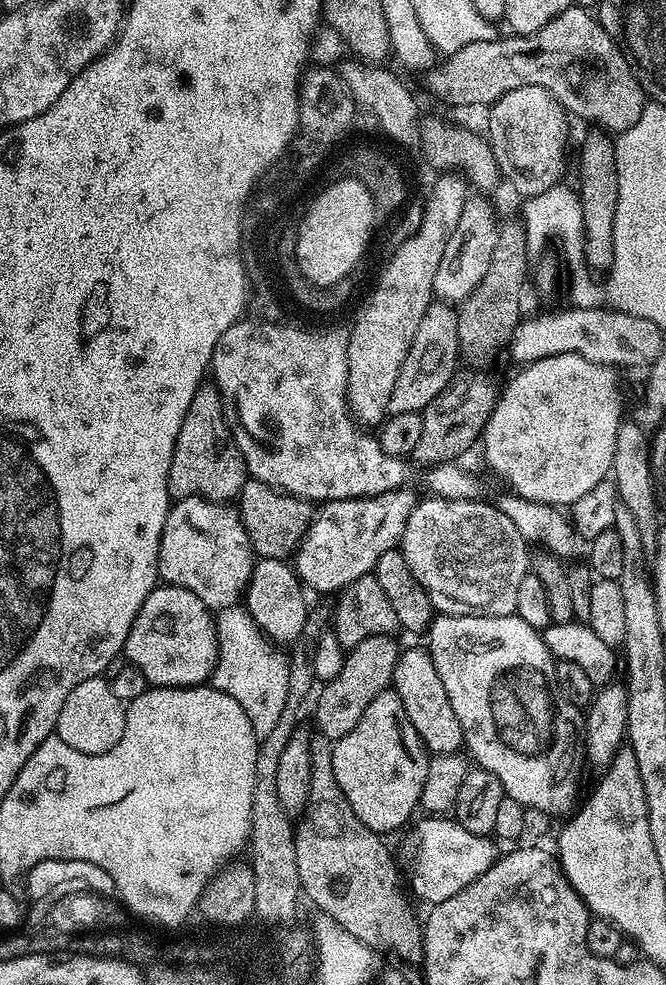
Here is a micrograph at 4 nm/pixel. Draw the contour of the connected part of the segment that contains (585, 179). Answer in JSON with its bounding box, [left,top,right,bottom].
[580,130,618,270]

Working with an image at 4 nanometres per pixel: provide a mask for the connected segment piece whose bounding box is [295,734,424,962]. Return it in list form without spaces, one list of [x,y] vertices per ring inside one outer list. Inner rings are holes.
[[[313,735],[310,742],[310,792],[305,801],[302,815],[296,829],[296,861],[298,862],[298,878],[305,897],[312,899],[312,904],[323,915],[329,916],[342,930],[354,934],[373,950],[392,950],[408,960],[416,962],[424,959],[424,942],[422,939],[421,921],[412,914],[407,900],[400,893],[396,883],[400,876],[396,873],[396,864],[384,845],[385,837],[379,832],[370,830],[366,822],[354,814],[350,802],[346,802],[346,794],[338,786],[338,778],[334,778],[333,740],[325,736]]]

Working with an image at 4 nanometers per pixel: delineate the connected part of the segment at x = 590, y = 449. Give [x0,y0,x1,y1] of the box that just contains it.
[482,354,625,506]

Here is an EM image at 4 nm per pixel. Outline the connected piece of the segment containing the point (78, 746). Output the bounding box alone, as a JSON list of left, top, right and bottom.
[55,675,125,756]

